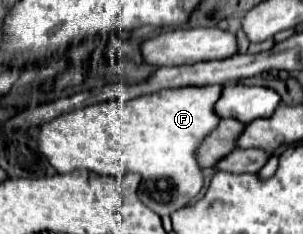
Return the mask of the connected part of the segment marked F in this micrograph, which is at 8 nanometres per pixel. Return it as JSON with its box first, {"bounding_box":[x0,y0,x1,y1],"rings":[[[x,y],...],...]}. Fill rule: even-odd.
{"bounding_box":[38,85,222,217],"rings":[[[204,85],[204,87],[178,87],[164,89],[152,95],[136,97],[132,101],[108,101],[82,107],[78,111],[64,113],[40,127],[38,147],[40,153],[52,163],[58,173],[68,173],[74,169],[88,169],[98,175],[122,179],[126,173],[140,173],[142,181],[138,187],[140,201],[150,207],[160,217],[170,215],[188,205],[202,189],[202,171],[194,159],[194,149],[198,143],[220,123],[220,117],[214,113],[214,103],[218,101],[222,85]]]}

